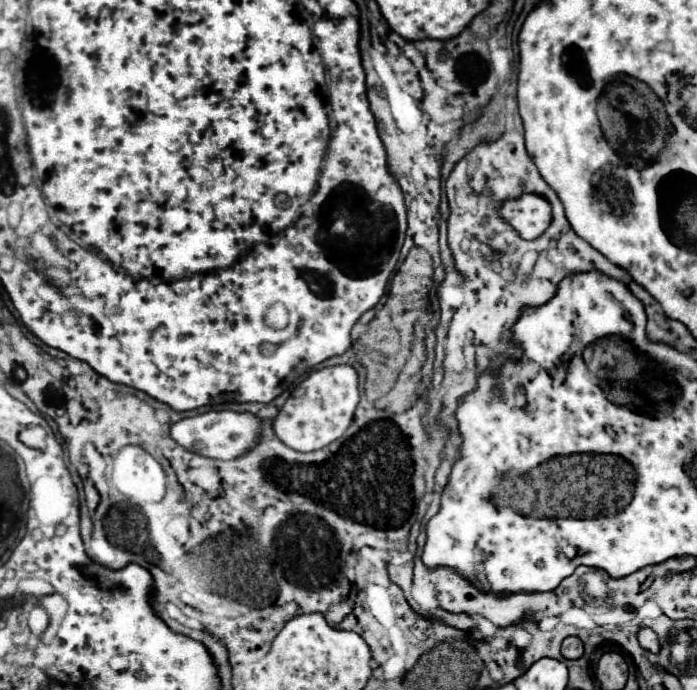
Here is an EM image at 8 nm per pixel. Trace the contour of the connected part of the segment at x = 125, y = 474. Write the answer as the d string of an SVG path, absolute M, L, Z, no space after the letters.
M126 445L112 465L114 487L132 501L160 501L166 491L162 465L142 447Z

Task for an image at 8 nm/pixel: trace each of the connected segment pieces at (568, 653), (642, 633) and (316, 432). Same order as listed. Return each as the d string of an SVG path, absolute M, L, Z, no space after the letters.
M566 637L562 641L562 657L564 659L578 659L584 653L584 645L578 637Z
M642 627L642 629L638 631L638 641L640 641L640 645L642 645L646 651L652 651L652 653L658 653L658 651L660 651L658 637L656 637L656 633L654 633L650 627Z
M334 365L326 369L312 371L288 397L284 407L278 411L272 421L276 437L296 451L316 451L332 441L340 439L348 429L354 409L360 401L358 391L358 373L352 365Z

